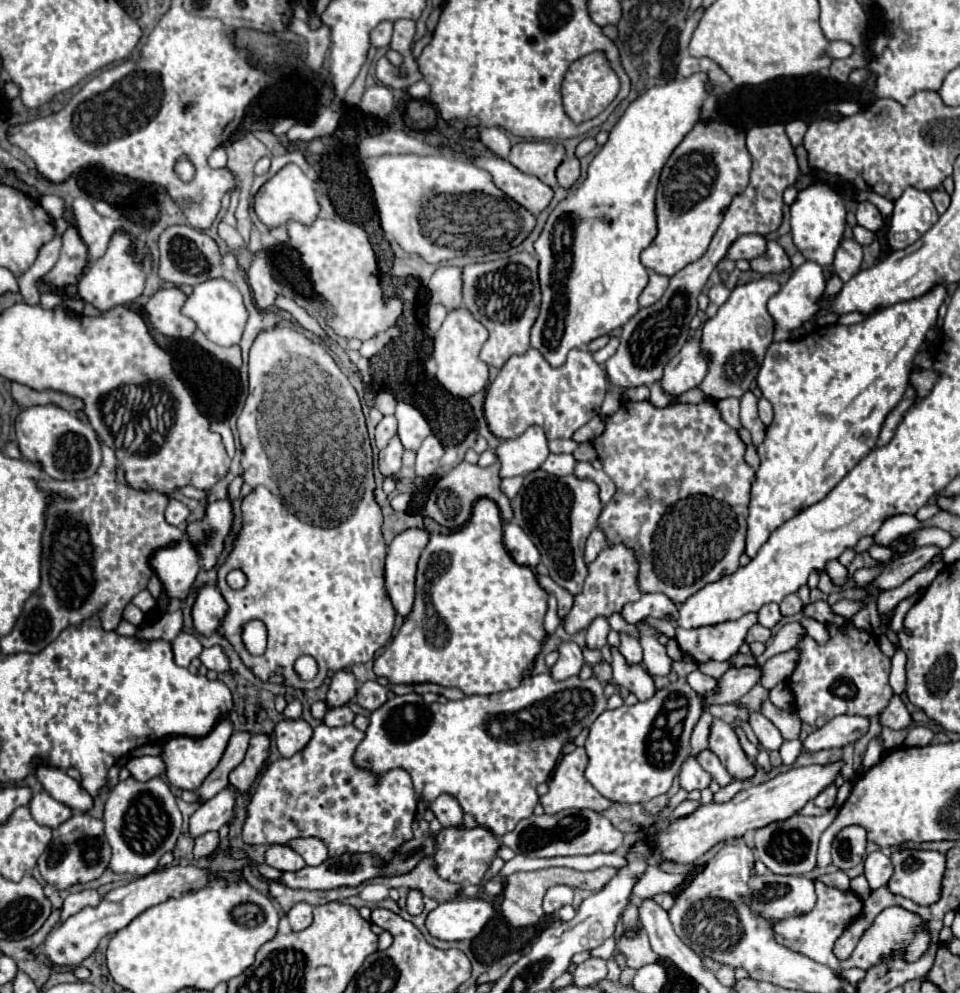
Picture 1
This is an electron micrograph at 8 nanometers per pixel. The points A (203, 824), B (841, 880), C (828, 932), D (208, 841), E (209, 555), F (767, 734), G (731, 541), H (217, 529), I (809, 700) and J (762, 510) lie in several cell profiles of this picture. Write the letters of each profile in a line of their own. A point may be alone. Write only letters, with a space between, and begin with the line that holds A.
A
B
C
D
E H
F
G
I
J

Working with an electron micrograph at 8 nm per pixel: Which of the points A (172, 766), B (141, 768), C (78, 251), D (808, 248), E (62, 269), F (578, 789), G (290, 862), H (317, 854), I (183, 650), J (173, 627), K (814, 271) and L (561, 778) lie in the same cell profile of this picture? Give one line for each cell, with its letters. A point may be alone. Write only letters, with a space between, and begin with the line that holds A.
A
B
C E
D
F L
G
H
I
J
K

